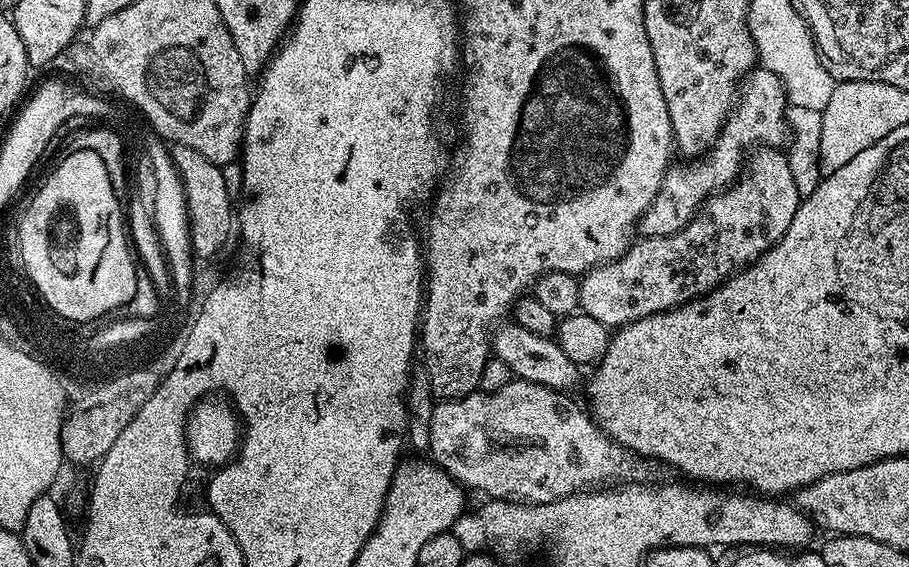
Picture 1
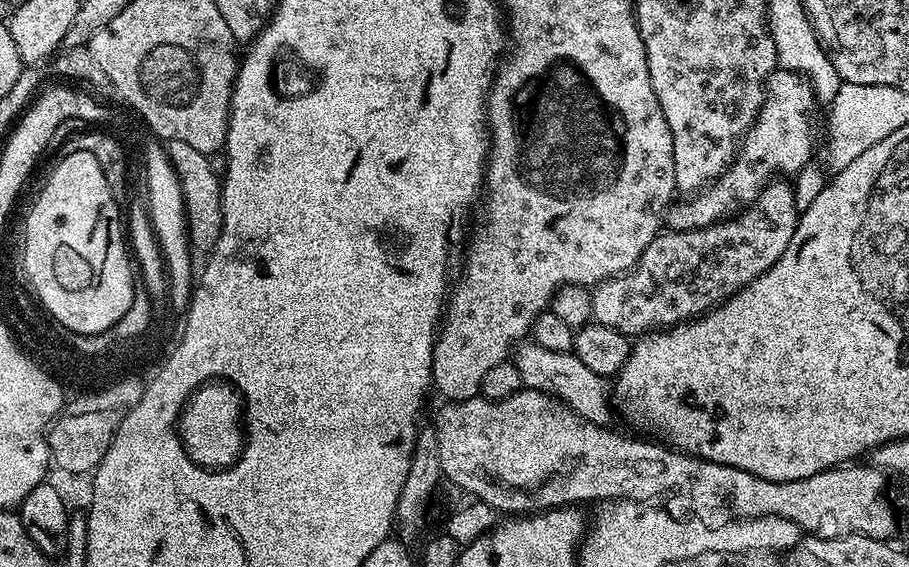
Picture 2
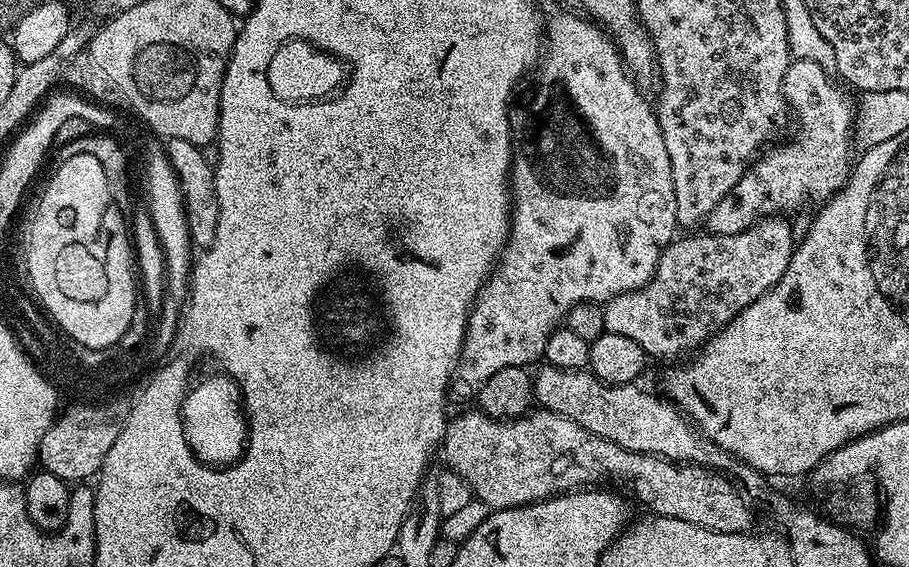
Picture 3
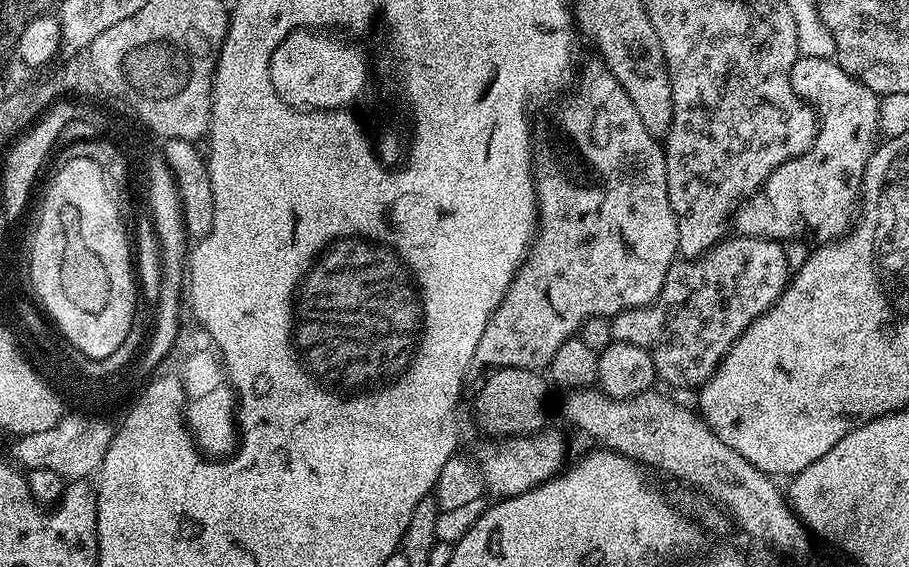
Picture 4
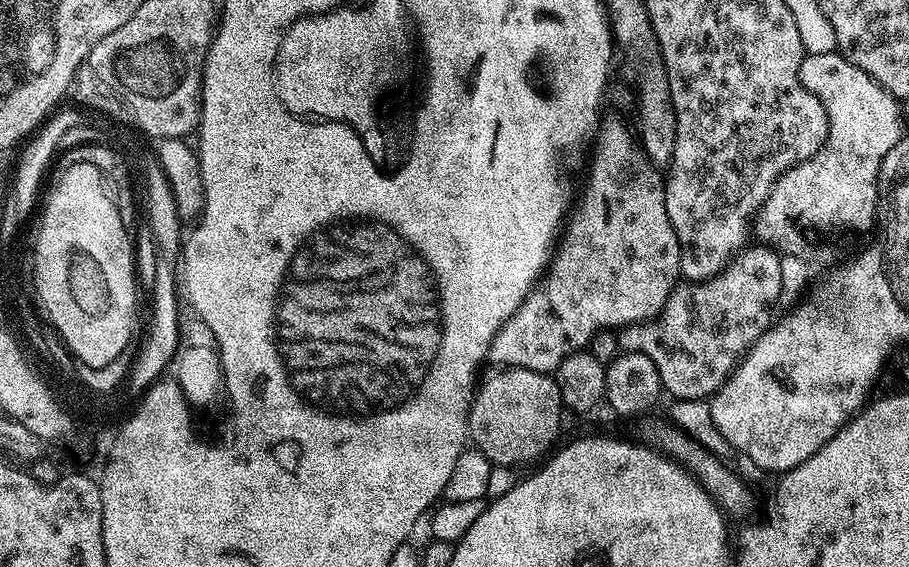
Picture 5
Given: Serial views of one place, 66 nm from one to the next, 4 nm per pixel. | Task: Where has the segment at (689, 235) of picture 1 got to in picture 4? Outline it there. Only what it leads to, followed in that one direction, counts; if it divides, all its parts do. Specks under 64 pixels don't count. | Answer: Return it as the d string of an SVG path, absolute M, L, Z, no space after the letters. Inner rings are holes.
M732 234L721 240L719 244L715 244L714 247L711 248L709 252L704 253L703 256L696 257L695 260L677 258L666 274L666 282L662 282L662 290L658 294L656 301L652 304L642 306L641 308L627 308L625 312L620 312L617 316L611 317L613 341L633 343L634 346L642 346L642 350L646 350L651 354L652 361L656 367L656 375L661 381L665 380L666 383L673 384L676 388L699 389L700 385L704 384L716 373L716 368L724 361L724 355L732 349L737 338L739 338L766 309L772 307L776 299L778 299L785 288L787 288L790 279L790 267L788 268L788 256L784 253L784 248L785 245L779 240L768 240L764 236L737 236Z

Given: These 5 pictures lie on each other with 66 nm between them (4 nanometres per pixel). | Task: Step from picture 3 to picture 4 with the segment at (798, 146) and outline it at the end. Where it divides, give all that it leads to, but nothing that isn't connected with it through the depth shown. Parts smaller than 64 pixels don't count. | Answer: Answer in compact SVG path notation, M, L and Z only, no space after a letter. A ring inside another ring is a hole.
M800 55L792 67L792 85L799 96L816 110L818 127L816 141L806 154L778 166L770 178L760 187L760 191L743 200L737 207L730 224L737 236L764 236L768 240L800 240L809 236L817 245L828 244L848 235L857 219L856 203L862 200L864 171L868 159L878 147L876 135L881 135L880 103L877 96L860 80L855 80L835 59Z

